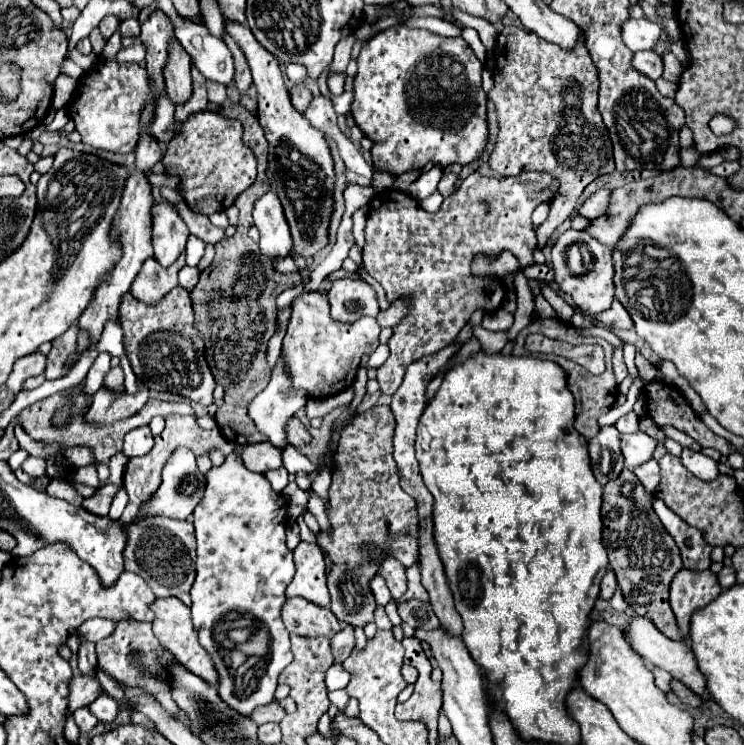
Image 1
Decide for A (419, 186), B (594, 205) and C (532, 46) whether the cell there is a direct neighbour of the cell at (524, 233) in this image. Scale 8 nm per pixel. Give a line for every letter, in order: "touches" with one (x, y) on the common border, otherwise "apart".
A: touches (412, 196)
B: apart
C: touches (533, 170)

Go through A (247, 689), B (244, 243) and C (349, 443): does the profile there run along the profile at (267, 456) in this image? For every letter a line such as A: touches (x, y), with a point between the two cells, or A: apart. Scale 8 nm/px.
A: touches (245, 464)
B: touches (250, 443)
C: apart

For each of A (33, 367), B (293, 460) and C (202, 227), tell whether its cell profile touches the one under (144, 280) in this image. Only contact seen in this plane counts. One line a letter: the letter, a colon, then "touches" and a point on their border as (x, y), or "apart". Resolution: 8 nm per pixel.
A: apart
B: apart
C: apart

